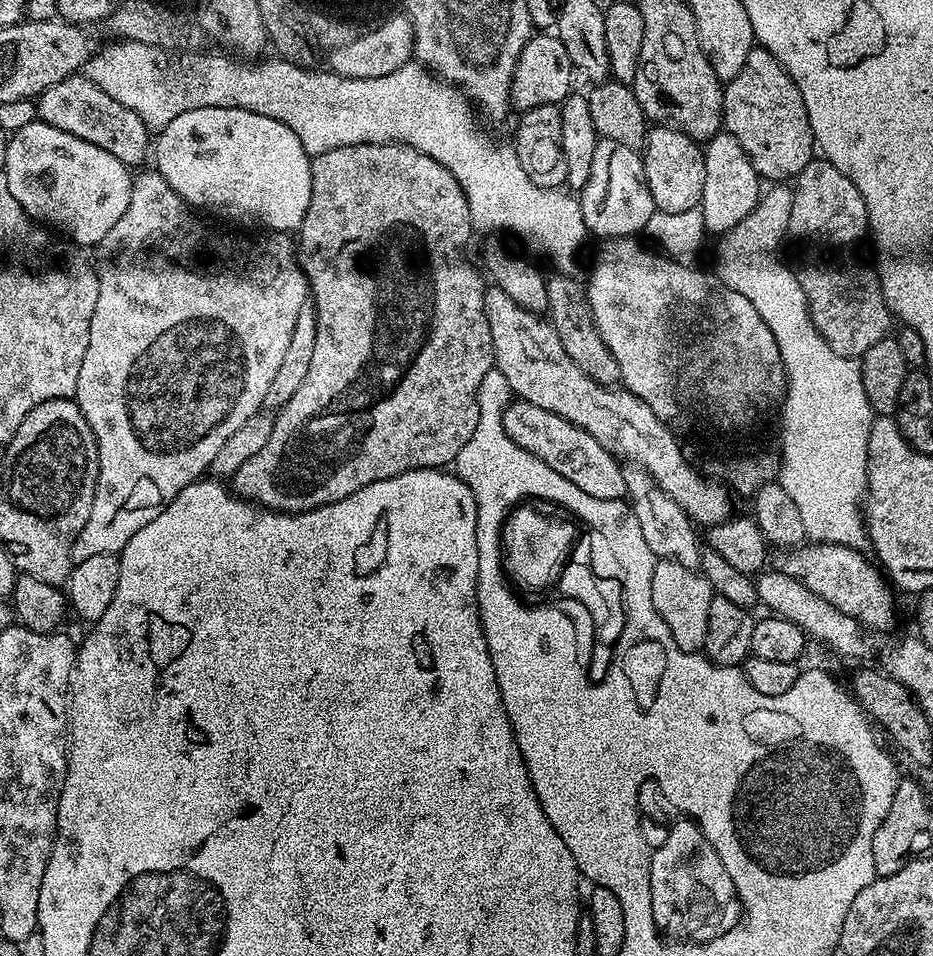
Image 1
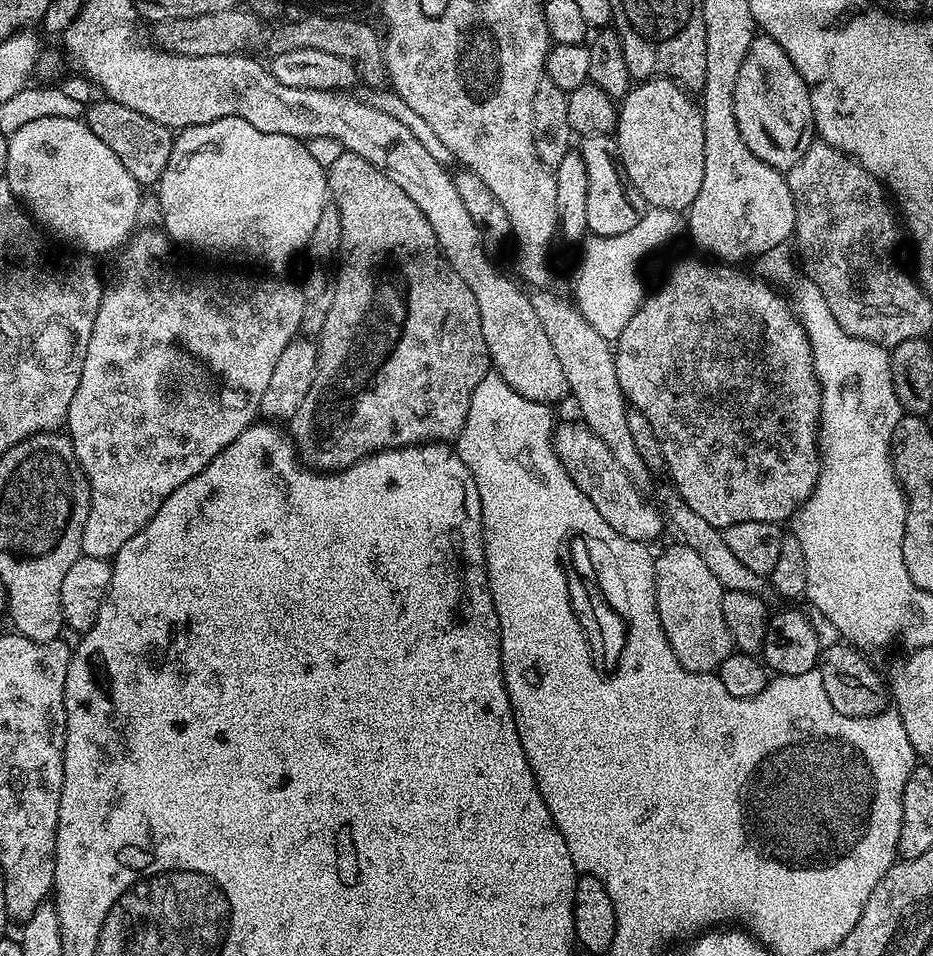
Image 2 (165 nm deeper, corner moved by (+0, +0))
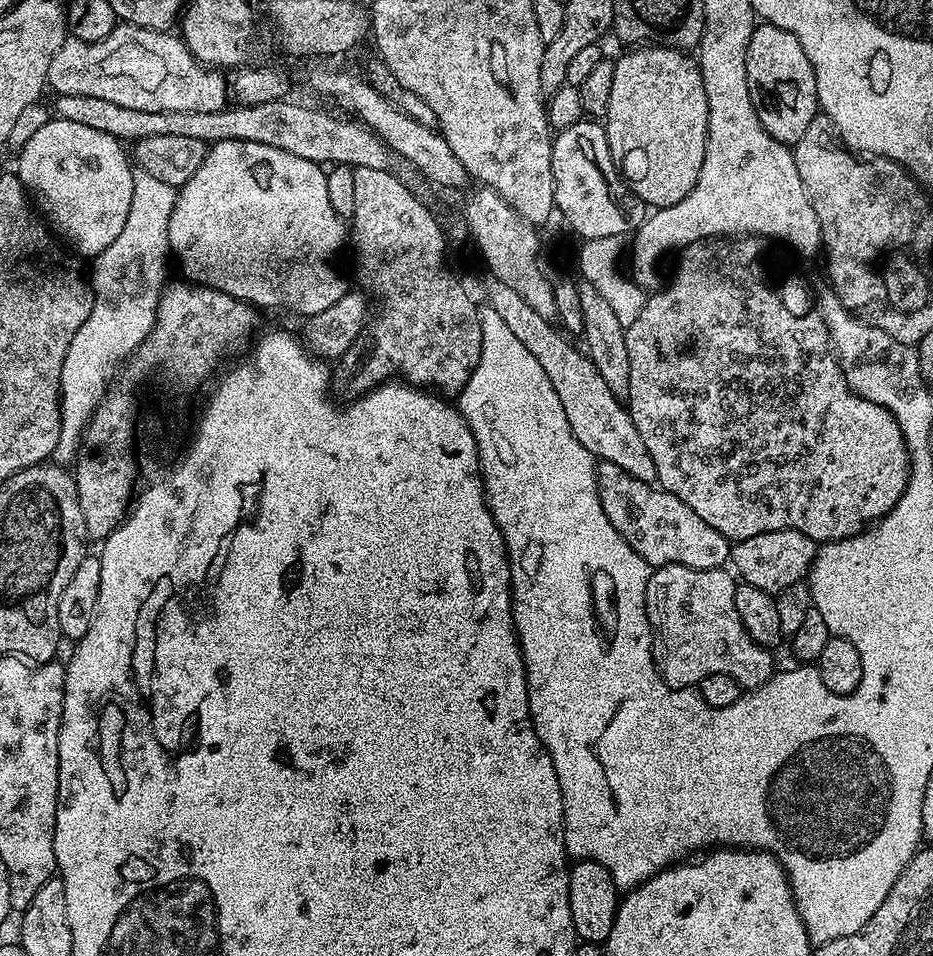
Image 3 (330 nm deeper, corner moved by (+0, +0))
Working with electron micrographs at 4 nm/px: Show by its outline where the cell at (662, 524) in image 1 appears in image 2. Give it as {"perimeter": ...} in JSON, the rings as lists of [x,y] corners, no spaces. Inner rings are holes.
{"perimeter":[[[552,290],[533,291],[530,299],[534,306],[534,314],[538,314],[538,320],[542,322],[542,328],[546,330],[550,344],[554,346],[554,354],[558,354],[558,360],[562,362],[571,399],[576,399],[576,404],[580,407],[579,419],[587,424],[594,434],[598,434],[602,442],[606,442],[610,454],[614,454],[618,466],[626,470],[632,483],[641,490],[647,489],[650,471],[643,464],[642,457],[630,436],[627,425],[630,405],[618,382],[613,345],[604,340],[602,334],[598,334],[598,330],[594,330],[590,322],[586,322],[586,318],[582,318],[571,299],[563,300],[562,297],[548,291]]]}

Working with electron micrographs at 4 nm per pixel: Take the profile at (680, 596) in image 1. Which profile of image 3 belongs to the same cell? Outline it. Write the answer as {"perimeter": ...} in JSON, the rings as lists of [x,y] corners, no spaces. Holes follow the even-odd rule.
{"perimeter":[[[662,564],[649,575],[644,605],[652,638],[652,658],[660,677],[672,688],[691,688],[710,674],[726,674],[734,678],[741,689],[751,690],[762,687],[774,675],[773,653],[746,634],[746,626],[742,626],[738,618],[738,610],[734,610],[737,581],[731,571],[724,571],[728,570],[723,567],[698,570],[681,564]]]}

